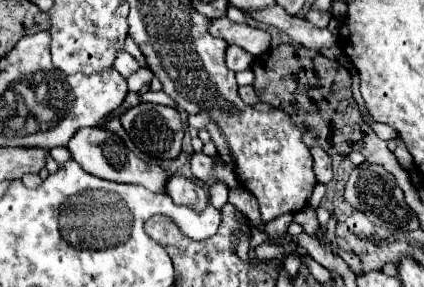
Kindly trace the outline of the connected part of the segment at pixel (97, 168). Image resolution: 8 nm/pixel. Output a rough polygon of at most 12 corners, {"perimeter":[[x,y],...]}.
{"perimeter":[[100,128],[78,130],[72,158],[92,176],[166,190],[166,170]]}

